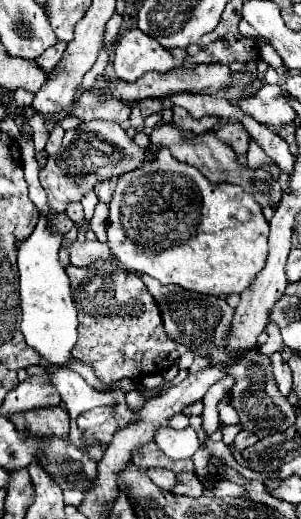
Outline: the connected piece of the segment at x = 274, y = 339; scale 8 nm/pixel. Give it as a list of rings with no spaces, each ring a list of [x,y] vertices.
[[[266,325],[266,331],[268,331],[268,341],[264,345],[258,345],[258,353],[262,355],[272,355],[276,351],[284,351],[282,347],[282,337],[278,333],[278,327],[276,325]]]

